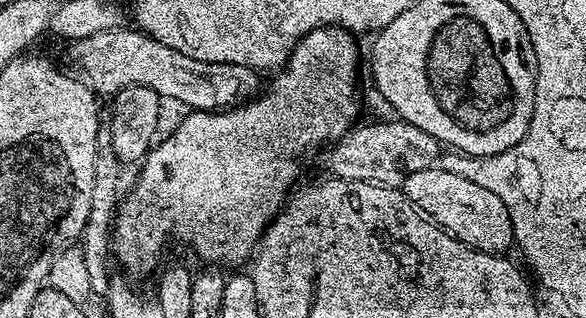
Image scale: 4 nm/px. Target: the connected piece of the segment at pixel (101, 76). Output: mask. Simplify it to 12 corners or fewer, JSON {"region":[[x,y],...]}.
{"region":[[127,26],[76,40],[100,97],[136,84],[184,109],[254,100],[260,73],[197,62]]}

